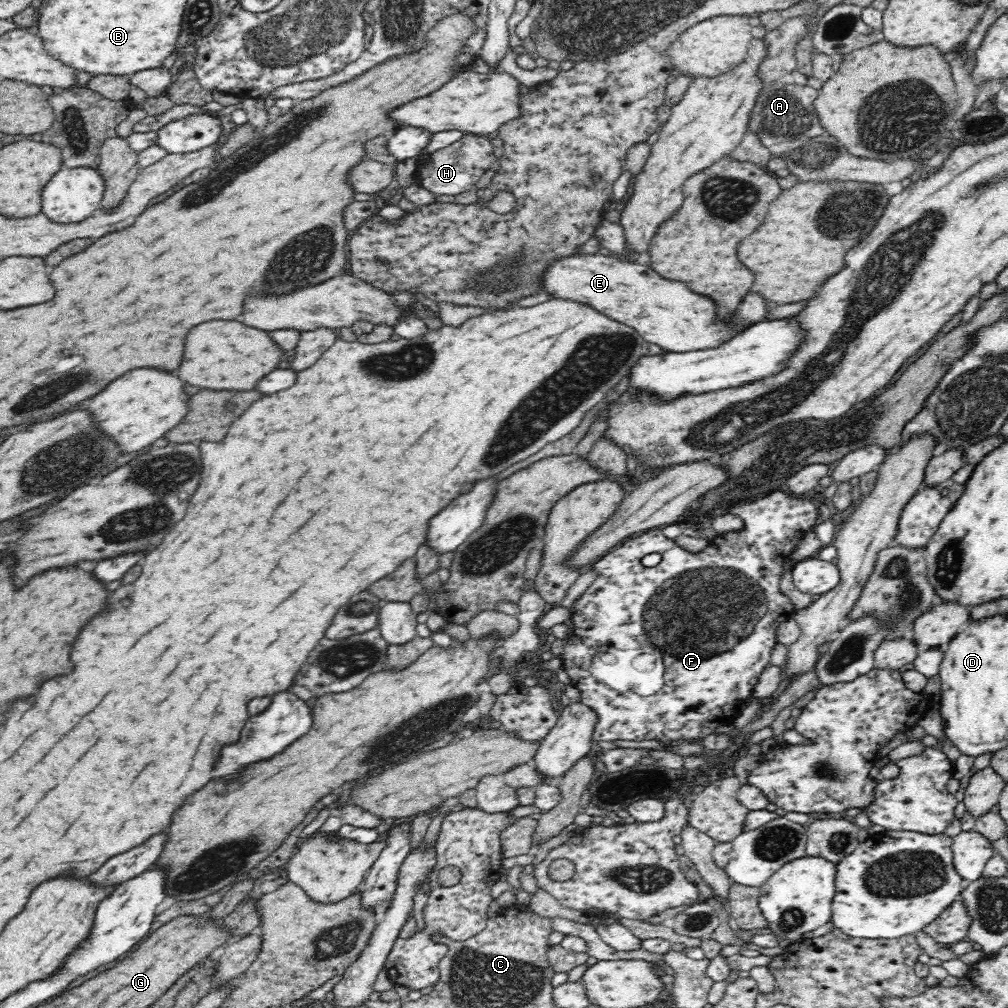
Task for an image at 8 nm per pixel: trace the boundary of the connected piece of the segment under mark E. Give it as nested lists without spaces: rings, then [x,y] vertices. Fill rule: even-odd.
[[[600,253],[576,255],[556,260],[546,272],[546,290],[560,298],[580,301],[612,320],[634,328],[646,342],[658,344],[668,352],[692,352],[718,348],[746,328],[768,318],[768,302],[758,292],[748,292],[742,304],[724,318],[718,318],[718,304],[710,296],[696,294],[686,284],[666,280],[640,262],[617,260]]]

